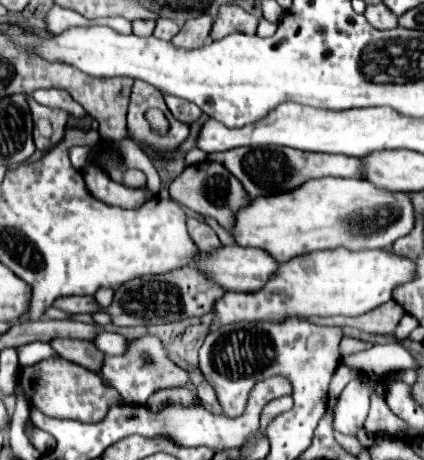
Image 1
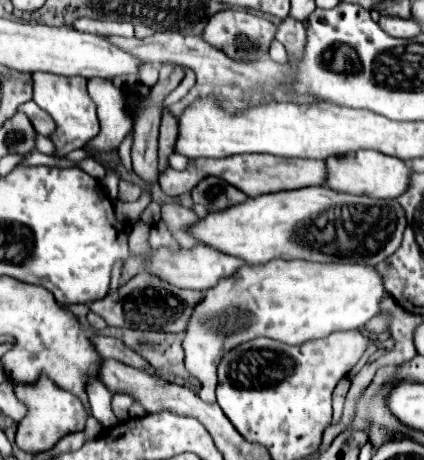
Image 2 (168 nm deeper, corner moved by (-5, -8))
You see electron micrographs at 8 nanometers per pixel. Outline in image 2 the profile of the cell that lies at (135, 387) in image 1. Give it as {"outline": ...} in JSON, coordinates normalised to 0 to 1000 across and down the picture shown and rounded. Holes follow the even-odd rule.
{"outline":[[[269,852],[264,857],[264,891],[278,909],[278,917],[292,917],[297,913],[297,891],[316,878],[316,865],[297,852]]]}

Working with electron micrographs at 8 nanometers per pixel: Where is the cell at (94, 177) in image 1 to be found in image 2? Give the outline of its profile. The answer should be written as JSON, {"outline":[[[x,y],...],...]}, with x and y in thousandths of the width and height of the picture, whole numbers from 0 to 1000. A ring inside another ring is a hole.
{"outline":[[[561,335],[561,339],[538,339],[538,343],[462,343],[448,348],[439,370],[410,370],[396,365],[387,378],[375,383],[375,402],[387,422],[396,426],[425,426],[434,417],[448,417],[472,391],[486,383],[514,383],[533,391],[538,400],[566,409],[580,417],[580,426],[618,426],[618,422],[642,422],[642,417],[665,417],[665,413],[698,413],[698,409],[722,409],[722,404],[759,404],[774,383],[774,365],[764,348],[712,348],[712,343],[660,343],[642,335]]]}

